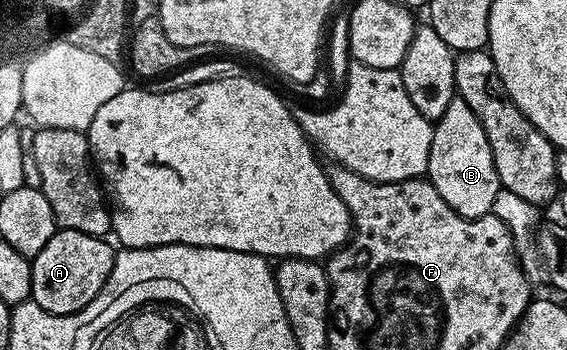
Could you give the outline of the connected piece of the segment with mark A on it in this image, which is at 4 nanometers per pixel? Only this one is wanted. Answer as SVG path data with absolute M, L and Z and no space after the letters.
M58 229L51 241L43 245L39 254L32 256L33 294L32 302L37 303L52 315L74 315L97 296L113 268L115 247L104 238Z

